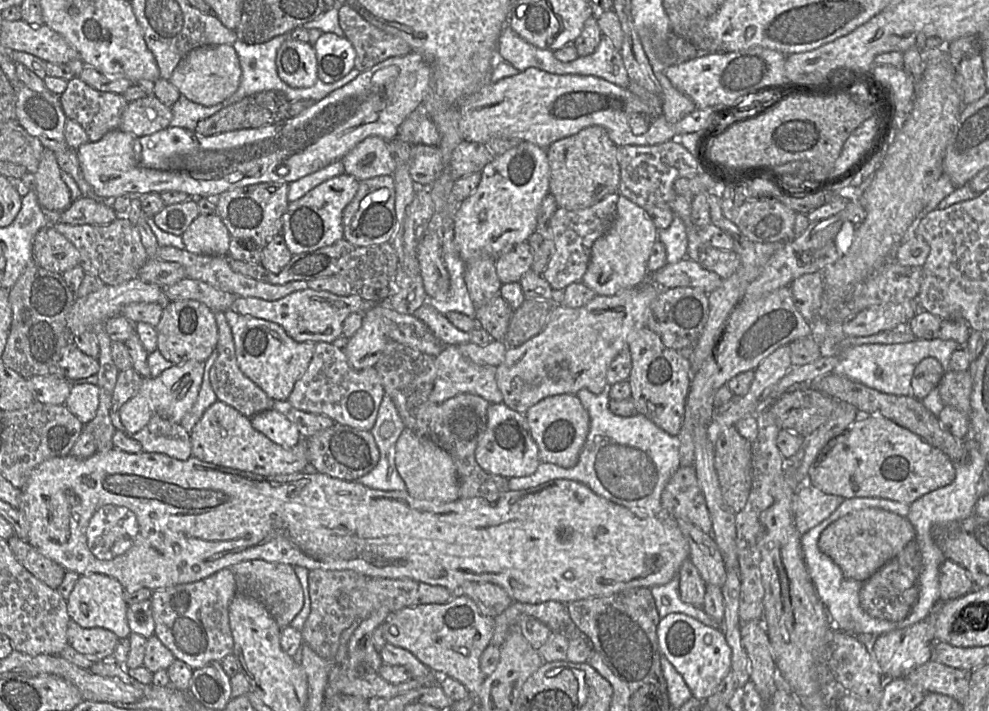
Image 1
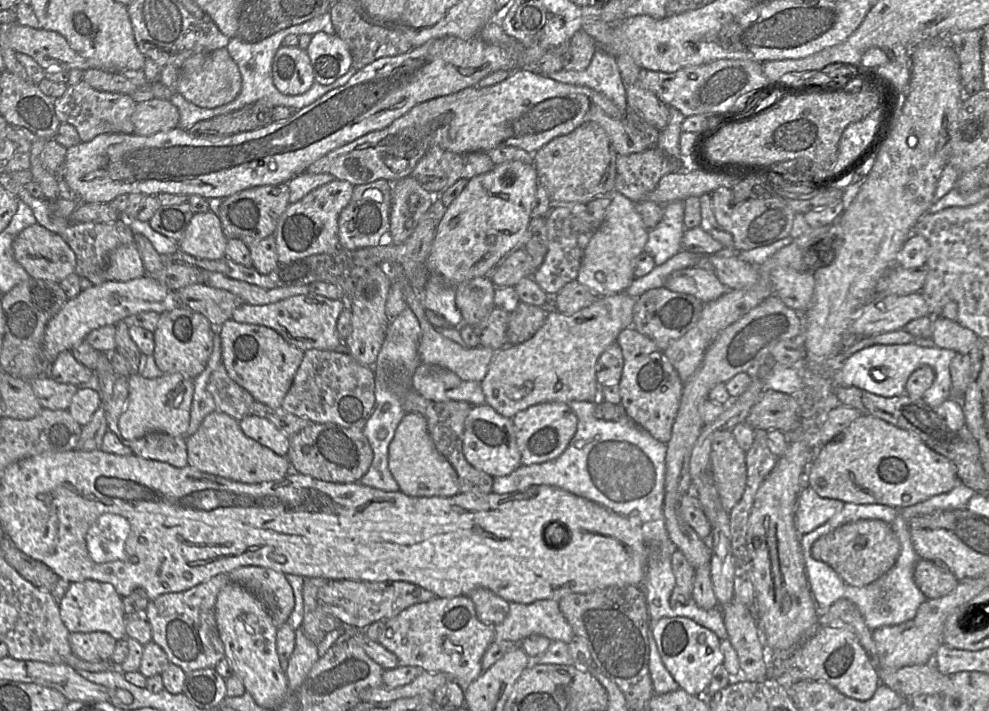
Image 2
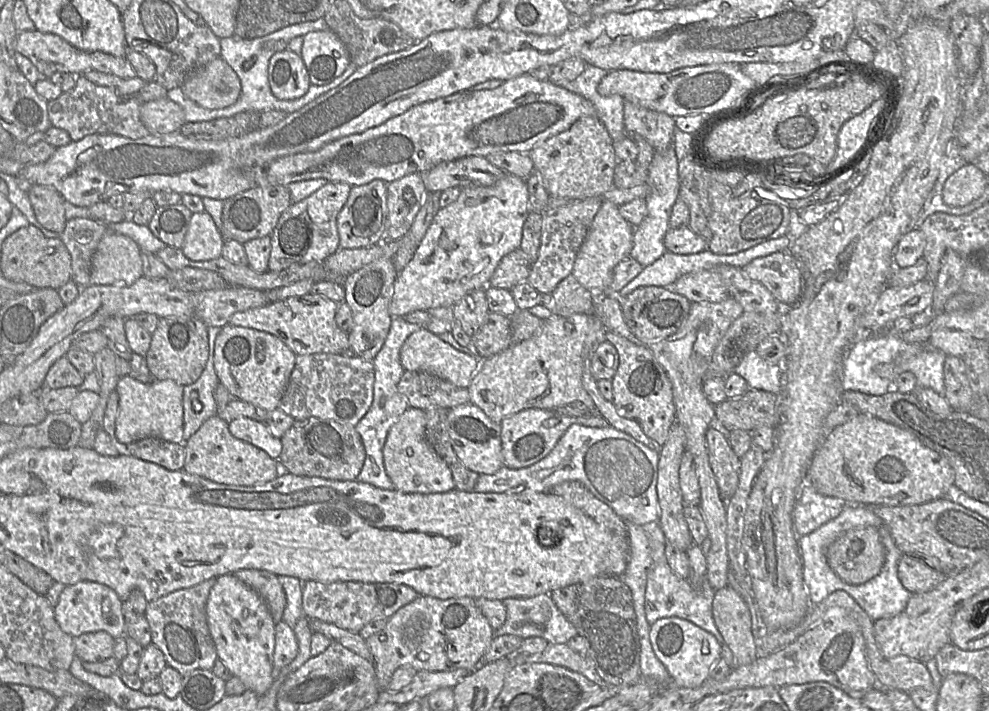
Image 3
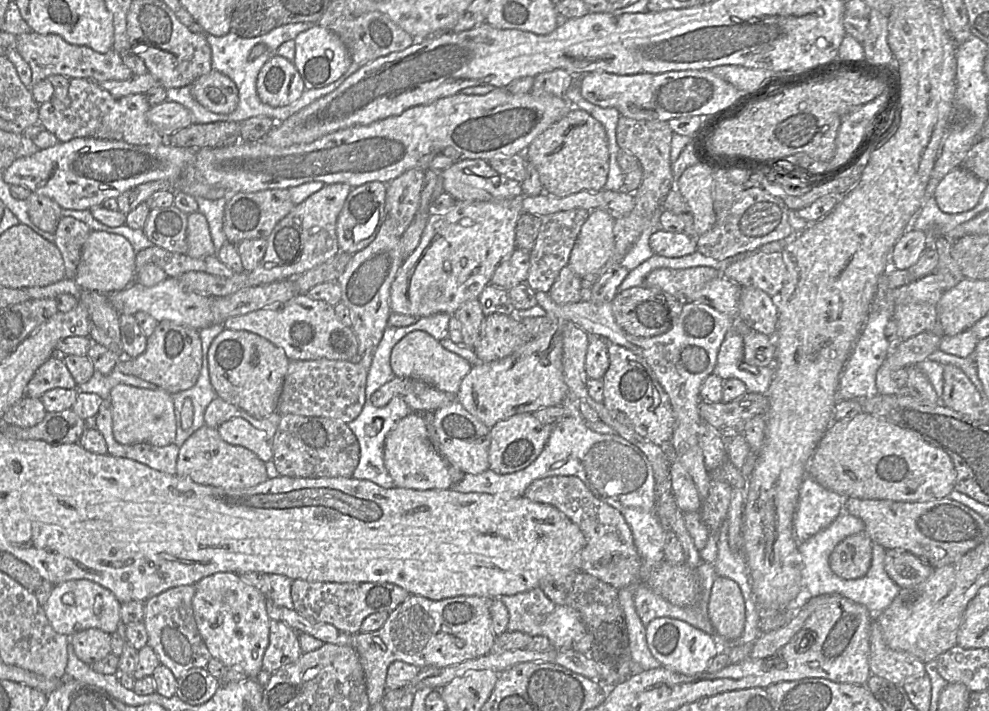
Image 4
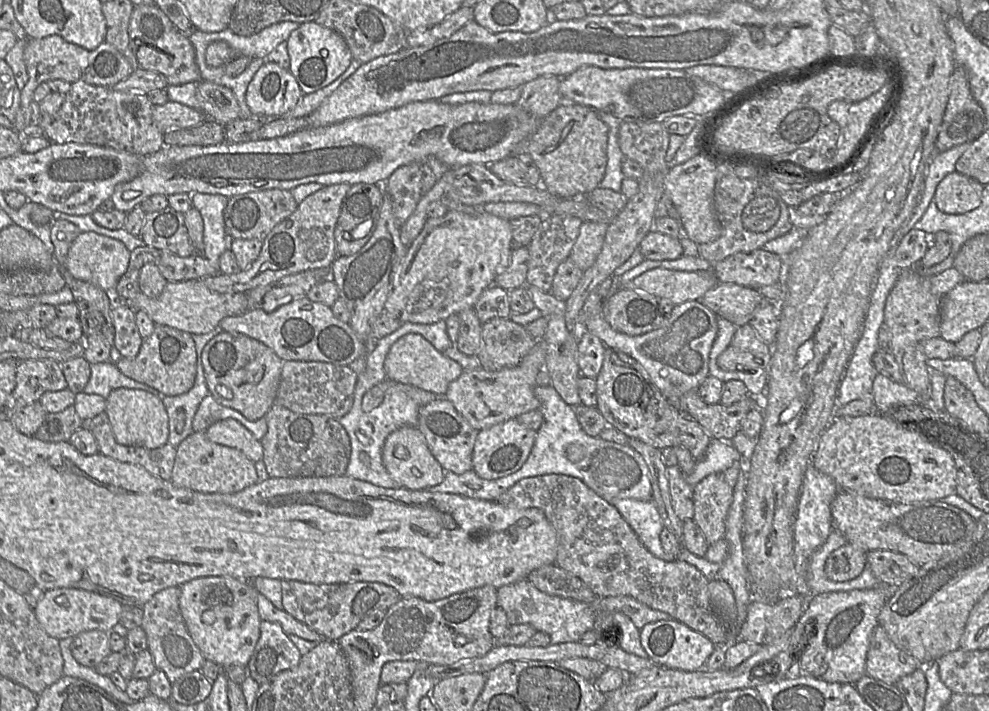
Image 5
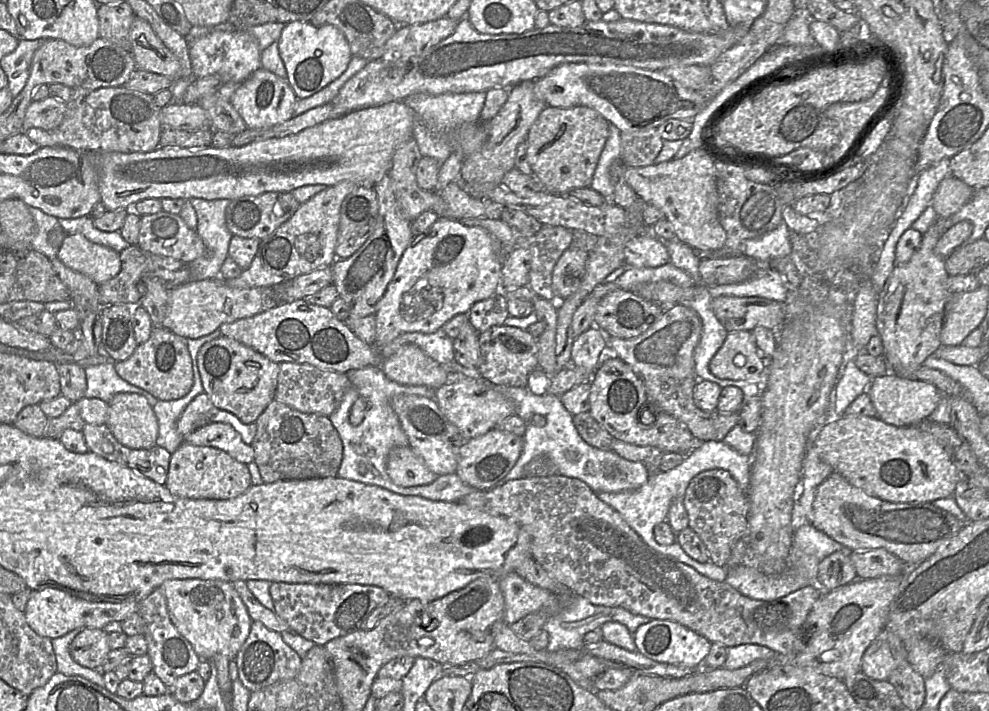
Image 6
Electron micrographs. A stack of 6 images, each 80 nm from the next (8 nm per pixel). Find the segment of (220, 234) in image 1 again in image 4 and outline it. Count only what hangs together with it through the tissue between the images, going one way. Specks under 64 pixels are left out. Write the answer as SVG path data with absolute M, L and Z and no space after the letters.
M199 211L187 216L187 253L191 258L217 256L208 222Z

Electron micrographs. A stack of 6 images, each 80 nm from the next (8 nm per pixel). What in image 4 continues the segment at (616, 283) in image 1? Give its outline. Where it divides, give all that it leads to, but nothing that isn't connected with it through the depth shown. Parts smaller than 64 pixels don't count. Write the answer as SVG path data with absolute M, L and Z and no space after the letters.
M595 209L583 224L568 262L581 279L598 271L611 257L614 223L615 219L606 210Z

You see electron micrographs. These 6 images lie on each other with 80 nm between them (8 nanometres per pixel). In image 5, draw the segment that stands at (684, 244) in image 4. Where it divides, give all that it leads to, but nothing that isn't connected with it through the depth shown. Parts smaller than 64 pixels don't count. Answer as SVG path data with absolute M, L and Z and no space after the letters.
M650 231L640 242L639 251L644 260L675 260L683 256L683 248L677 237Z

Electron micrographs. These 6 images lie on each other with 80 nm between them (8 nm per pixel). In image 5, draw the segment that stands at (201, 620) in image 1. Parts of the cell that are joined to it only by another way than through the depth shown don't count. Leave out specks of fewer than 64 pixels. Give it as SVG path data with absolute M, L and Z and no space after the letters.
M180 586L163 589L142 607L141 626L147 635L147 649L152 655L155 667L166 674L171 684L186 673L200 670L206 661L186 627L179 607L180 594Z

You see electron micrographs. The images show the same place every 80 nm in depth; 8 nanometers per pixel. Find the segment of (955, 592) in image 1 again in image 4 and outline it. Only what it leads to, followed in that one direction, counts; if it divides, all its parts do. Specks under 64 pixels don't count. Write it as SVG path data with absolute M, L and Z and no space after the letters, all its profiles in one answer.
M886 550L884 569L901 589L924 582L934 570L919 557L904 550Z

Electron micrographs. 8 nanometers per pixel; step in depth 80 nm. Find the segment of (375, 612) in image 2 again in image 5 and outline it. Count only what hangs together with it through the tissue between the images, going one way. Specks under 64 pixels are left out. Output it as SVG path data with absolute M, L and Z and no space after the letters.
M281 580L281 589L283 610L331 641L354 630L373 611L387 611L402 598L393 587L379 582L313 584Z

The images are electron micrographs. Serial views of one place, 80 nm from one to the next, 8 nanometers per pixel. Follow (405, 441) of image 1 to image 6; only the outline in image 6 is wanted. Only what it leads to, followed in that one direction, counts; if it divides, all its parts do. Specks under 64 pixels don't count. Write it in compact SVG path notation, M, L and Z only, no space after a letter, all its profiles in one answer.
M409 445L393 447L387 456L386 468L391 480L402 487L430 484L438 477Z

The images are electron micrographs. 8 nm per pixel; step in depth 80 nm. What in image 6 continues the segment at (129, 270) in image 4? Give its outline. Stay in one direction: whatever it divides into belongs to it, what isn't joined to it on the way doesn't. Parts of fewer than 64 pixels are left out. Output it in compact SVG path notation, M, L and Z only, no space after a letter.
M81 234L67 235L57 257L65 266L89 277L97 285L114 278L121 270L119 252L93 243Z

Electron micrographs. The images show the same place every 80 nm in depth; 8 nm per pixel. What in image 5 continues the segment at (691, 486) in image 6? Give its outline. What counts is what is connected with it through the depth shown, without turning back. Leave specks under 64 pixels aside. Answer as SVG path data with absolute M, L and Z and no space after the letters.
M736 462L724 472L709 474L693 487L692 519L709 545L725 538L726 519L740 471L741 465Z

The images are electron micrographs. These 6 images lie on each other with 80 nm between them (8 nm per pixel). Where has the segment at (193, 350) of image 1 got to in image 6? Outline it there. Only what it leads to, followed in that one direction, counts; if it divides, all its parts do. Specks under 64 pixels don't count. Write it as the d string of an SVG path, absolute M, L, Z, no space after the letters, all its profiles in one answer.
M154 327L150 338L138 345L133 355L115 364L117 374L129 384L141 388L162 401L178 400L192 389L194 373L186 338L164 327Z

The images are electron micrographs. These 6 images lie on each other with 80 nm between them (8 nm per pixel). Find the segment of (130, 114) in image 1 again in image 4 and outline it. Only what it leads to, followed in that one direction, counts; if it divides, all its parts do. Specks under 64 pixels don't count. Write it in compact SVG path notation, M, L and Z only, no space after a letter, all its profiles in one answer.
M168 100L151 106L147 112L147 120L165 139L193 124L192 113L186 107Z

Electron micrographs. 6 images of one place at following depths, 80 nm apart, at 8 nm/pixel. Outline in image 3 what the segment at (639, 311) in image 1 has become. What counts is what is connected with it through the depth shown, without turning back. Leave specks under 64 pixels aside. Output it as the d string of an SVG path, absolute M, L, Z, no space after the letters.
M576 313L568 317L552 314L532 338L512 344L506 350L481 360L479 369L467 388L470 403L479 407L497 424L522 410L530 408L554 410L575 401L585 404L589 411L595 411L594 403L583 387L582 374L584 365L590 361L594 348L601 341L605 341L606 332L603 323L594 314Z

